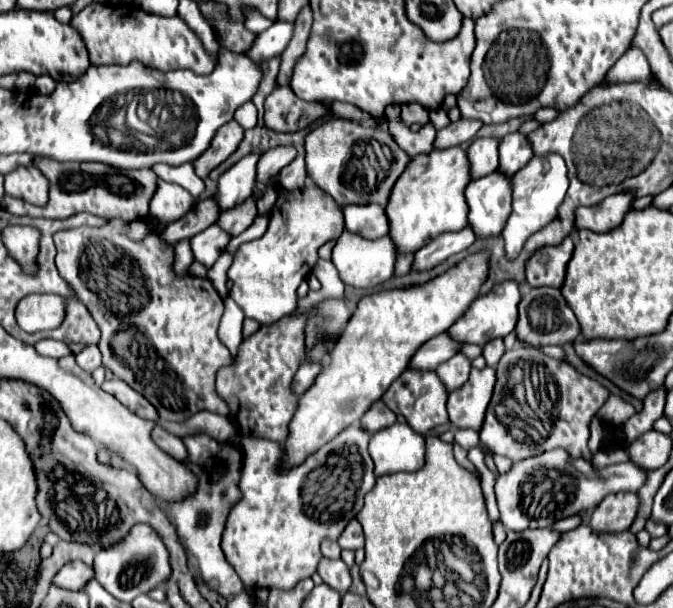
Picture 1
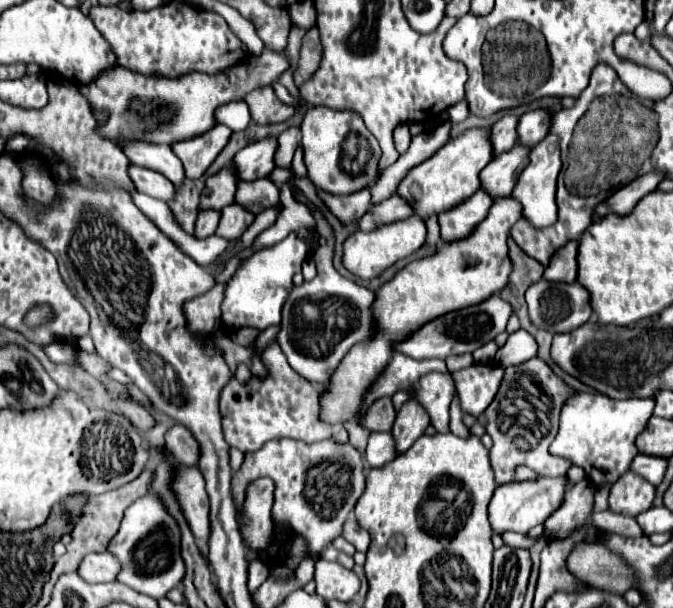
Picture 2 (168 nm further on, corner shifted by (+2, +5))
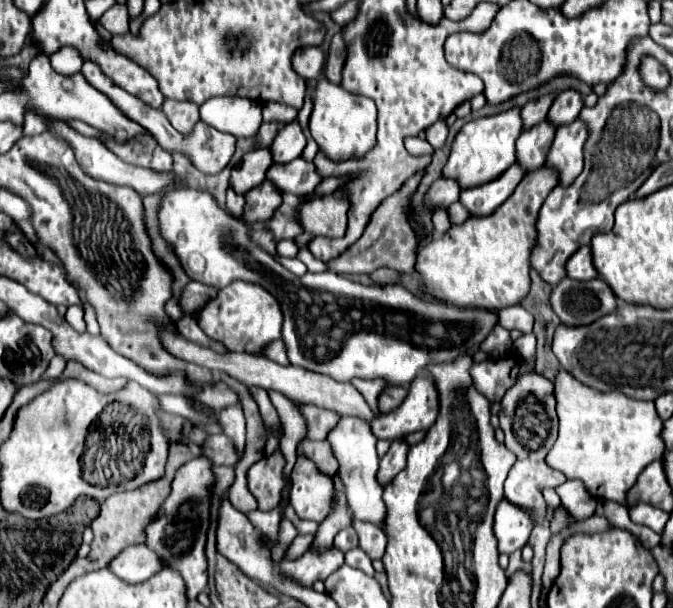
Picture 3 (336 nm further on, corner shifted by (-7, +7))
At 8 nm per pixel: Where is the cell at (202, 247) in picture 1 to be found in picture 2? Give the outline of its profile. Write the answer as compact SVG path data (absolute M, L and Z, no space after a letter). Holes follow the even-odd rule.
M230 204L226 206L226 210L222 210L216 236L226 238L226 240L236 240L252 224L252 220L254 220L254 214L246 212L238 204Z

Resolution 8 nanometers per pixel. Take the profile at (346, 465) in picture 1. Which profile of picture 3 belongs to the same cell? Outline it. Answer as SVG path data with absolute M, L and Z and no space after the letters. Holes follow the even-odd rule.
M299 456L291 470L291 482L293 508L297 516L303 520L323 522L333 508L333 478L317 472L311 460Z

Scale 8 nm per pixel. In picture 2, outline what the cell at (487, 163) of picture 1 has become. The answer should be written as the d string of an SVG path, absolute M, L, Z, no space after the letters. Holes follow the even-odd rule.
M504 116L502 120L498 120L494 126L492 126L492 136L490 136L490 142L492 142L492 150L494 150L494 156L510 150L516 142L516 124L518 124L518 118L516 116Z

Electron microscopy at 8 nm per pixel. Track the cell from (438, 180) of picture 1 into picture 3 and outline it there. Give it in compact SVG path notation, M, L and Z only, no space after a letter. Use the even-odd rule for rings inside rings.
M519 106L509 108L495 116L475 118L471 122L467 122L453 142L449 162L443 168L443 178L453 178L463 188L471 188L471 186L479 186L479 184L495 180L517 160L515 140L519 138L521 130L523 130L523 120L521 120Z

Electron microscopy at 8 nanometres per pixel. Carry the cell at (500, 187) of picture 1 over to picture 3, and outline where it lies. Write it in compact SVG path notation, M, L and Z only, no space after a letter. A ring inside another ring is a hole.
M545 120L543 124L521 132L517 140L517 162L525 170L537 170L545 164L551 140L555 138L555 130L557 128L549 120Z

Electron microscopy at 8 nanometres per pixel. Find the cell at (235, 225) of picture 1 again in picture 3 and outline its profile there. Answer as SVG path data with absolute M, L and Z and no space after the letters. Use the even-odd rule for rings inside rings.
M297 158L287 164L273 164L267 172L267 180L275 182L281 192L293 192L295 196L303 196L313 192L323 180L313 162Z

